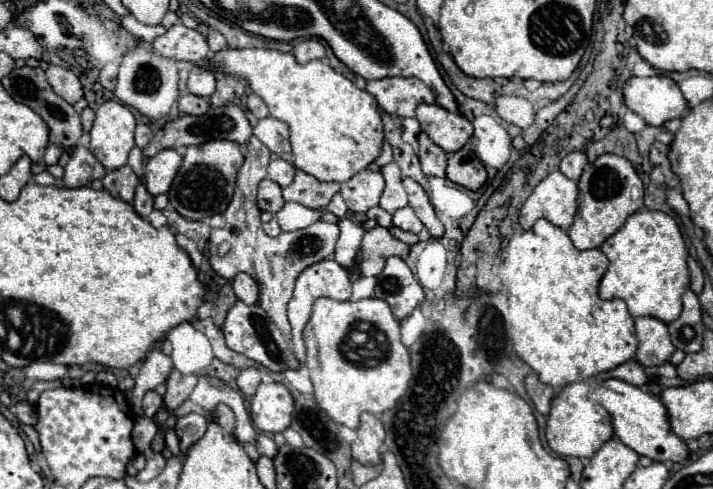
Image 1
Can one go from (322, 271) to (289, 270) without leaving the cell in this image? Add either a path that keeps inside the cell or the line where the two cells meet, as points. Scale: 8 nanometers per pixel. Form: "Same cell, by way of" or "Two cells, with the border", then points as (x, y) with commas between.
Two cells, with the border (290, 341), (291, 325), (288, 319), (287, 308), (297, 276), (300, 276), (300, 273), (311, 264), (316, 264), (319, 260), (332, 257)

